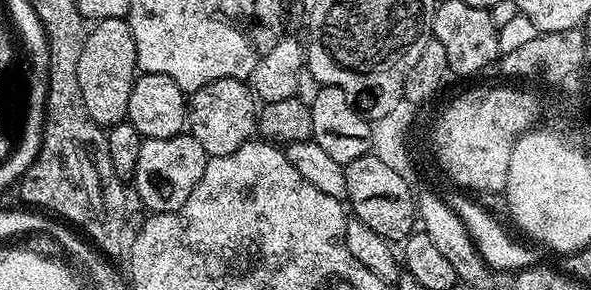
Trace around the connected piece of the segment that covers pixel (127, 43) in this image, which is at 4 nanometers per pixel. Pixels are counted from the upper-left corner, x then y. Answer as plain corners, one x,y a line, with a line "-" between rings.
105,18
88,31
77,65
77,83
81,86
85,110
89,110
89,118
93,118
95,124
110,126
126,121
129,90
133,90
138,68
137,46
126,19

